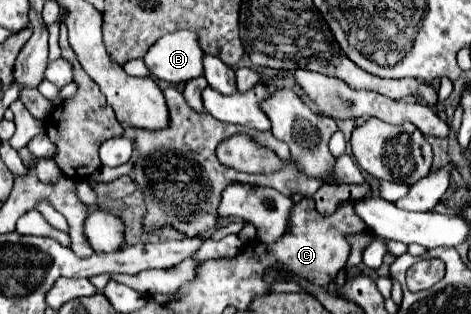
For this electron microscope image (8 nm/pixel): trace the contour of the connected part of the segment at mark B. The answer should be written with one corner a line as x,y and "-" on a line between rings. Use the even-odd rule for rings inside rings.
179,30
157,40
143,60
157,80
185,84
185,80
203,74
201,58
203,50
199,48
197,36
189,30

